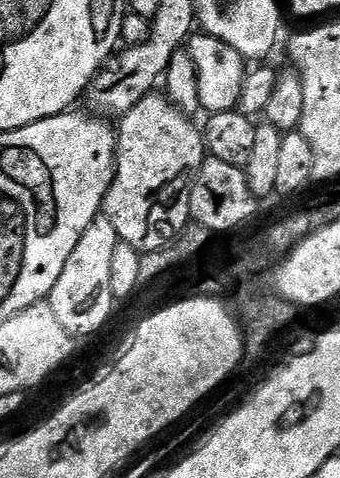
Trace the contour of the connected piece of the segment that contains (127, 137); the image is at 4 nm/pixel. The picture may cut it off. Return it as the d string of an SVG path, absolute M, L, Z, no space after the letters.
M152 91L145 95L143 99L135 107L130 109L128 113L124 113L117 121L117 136L115 139L115 178L111 181L111 186L107 192L107 198L103 200L102 212L113 223L113 227L117 227L117 235L120 242L131 244L140 254L156 252L164 249L174 239L183 232L188 222L191 221L191 188L195 182L195 177L199 174L199 169L203 166L205 160L205 146L203 144L203 134L200 126L194 125L192 118L172 103L166 95L159 91Z

